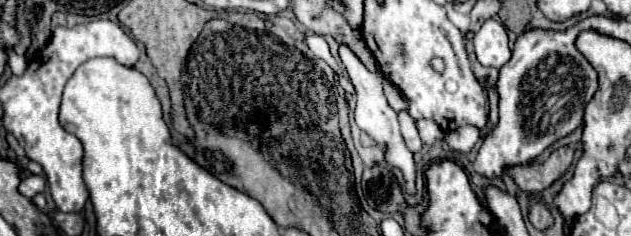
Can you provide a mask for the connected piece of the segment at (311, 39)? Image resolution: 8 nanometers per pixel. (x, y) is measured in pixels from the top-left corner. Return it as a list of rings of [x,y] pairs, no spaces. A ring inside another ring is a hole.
[[[308,36],[308,38],[306,38],[306,44],[310,46],[310,50],[312,50],[316,56],[324,58],[328,64],[334,60],[332,54],[330,54],[330,50],[328,50],[328,44],[326,44],[326,40],[324,40],[322,36]]]

